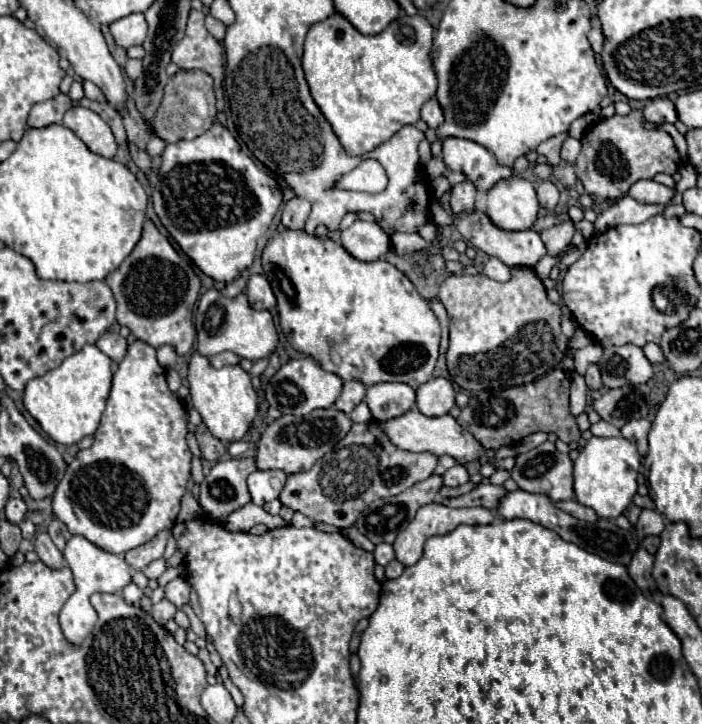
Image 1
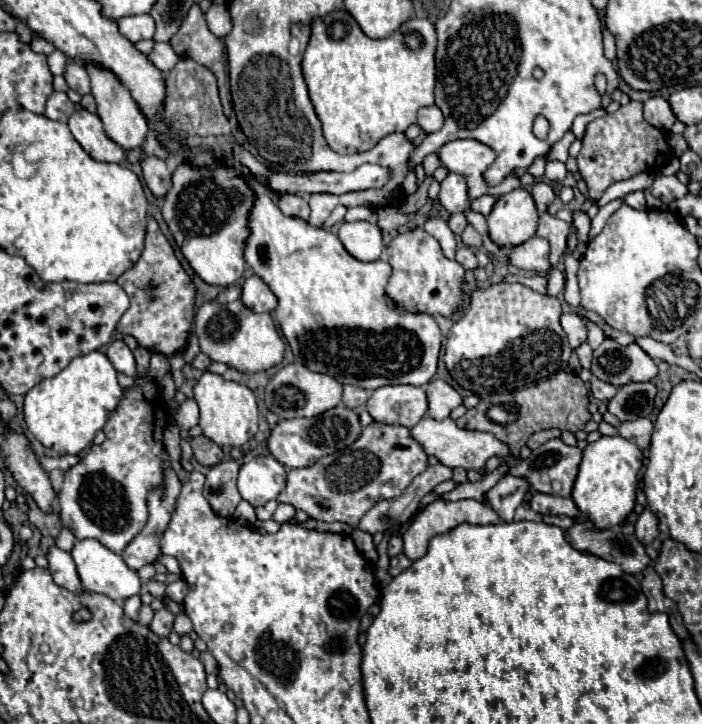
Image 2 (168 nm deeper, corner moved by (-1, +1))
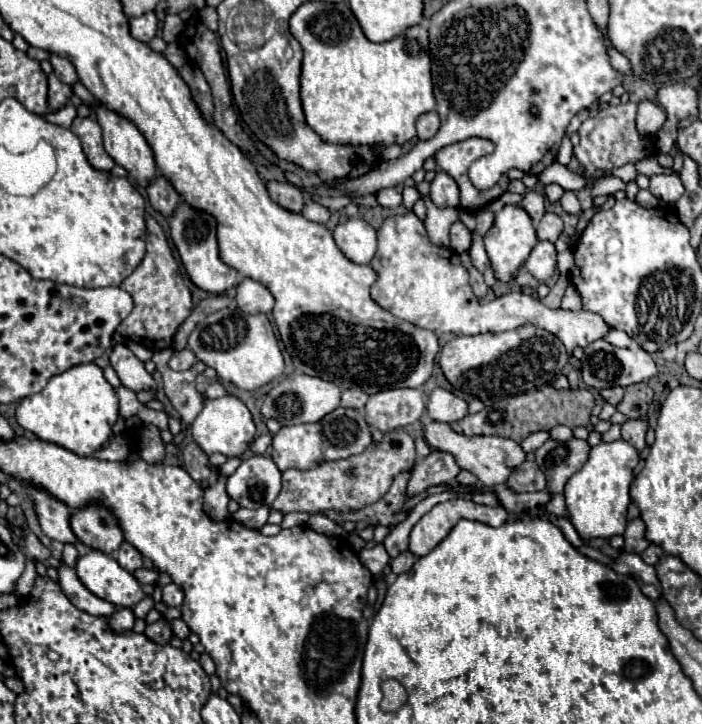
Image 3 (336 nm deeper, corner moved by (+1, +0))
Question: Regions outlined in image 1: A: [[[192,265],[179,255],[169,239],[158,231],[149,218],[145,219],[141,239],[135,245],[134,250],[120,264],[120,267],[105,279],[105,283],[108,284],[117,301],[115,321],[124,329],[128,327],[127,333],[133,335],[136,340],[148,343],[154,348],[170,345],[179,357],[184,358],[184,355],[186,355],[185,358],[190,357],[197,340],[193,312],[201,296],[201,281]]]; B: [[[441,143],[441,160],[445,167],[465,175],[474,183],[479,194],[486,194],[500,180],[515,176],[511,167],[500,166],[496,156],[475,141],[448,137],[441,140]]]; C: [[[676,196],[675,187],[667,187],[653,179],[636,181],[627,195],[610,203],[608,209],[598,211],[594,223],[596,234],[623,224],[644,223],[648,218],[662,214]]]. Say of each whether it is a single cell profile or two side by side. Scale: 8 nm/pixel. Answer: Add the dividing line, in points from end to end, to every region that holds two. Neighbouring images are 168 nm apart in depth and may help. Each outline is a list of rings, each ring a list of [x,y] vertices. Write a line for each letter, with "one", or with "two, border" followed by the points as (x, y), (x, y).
A: one
B: one
C: two, border (627, 194), (640, 202), (656, 203), (665, 206)

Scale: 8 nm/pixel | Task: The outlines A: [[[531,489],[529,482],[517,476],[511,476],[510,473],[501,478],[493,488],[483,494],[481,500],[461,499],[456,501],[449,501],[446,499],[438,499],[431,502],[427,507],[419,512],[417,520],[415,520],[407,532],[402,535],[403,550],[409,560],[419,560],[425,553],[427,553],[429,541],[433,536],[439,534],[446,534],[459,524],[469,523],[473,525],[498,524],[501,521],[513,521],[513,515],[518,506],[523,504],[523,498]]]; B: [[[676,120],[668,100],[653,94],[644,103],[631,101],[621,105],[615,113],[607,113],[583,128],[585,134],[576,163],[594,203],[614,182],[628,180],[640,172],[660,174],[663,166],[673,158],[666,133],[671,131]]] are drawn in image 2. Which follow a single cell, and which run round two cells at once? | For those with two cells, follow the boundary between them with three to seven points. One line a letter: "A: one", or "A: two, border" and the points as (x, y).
A: two, border (481, 500), (492, 510), (502, 520)
B: two, border (643, 103), (643, 117), (665, 133)

